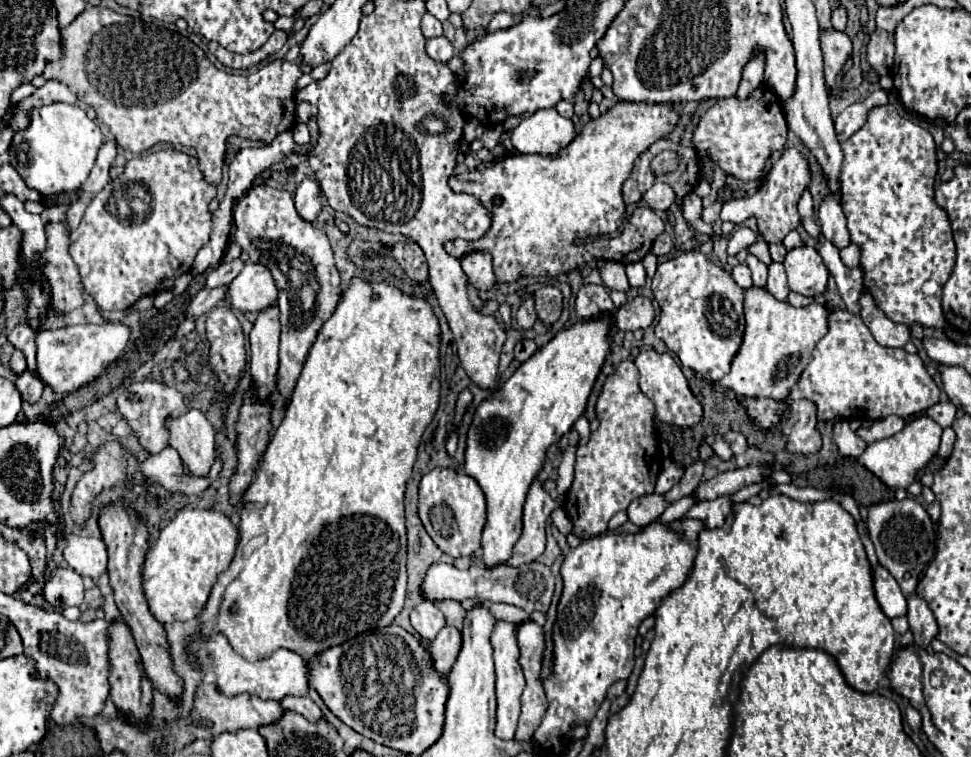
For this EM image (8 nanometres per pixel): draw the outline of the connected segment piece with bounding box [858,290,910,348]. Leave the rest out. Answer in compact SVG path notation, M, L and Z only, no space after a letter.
M862 290L858 304L860 304L860 316L862 316L864 324L870 328L874 340L880 346L888 346L888 348L904 348L906 346L906 342L910 340L908 326L896 324L888 316L884 316L884 312L878 308L878 304L874 302L874 298L868 290Z

